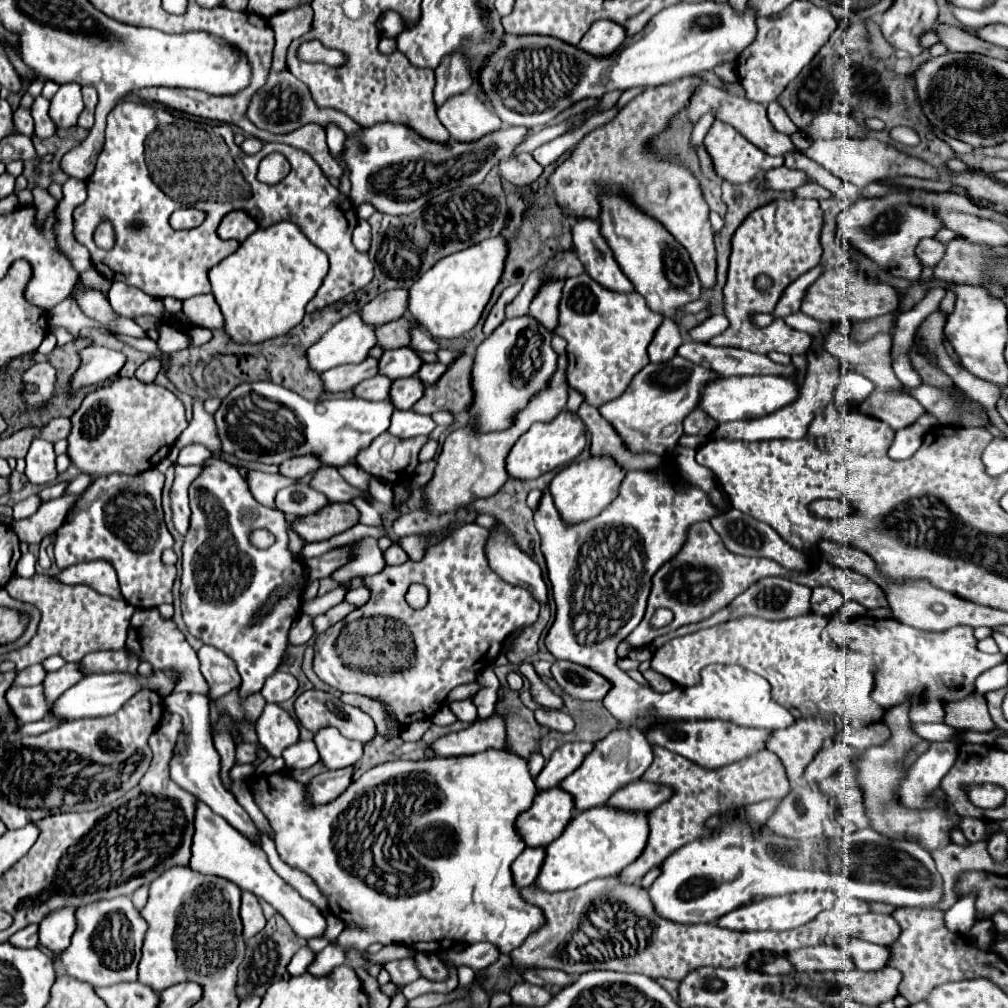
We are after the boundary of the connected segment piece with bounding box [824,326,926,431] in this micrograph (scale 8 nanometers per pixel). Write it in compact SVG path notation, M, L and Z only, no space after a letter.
M846 326L832 332L824 340L824 348L830 354L840 358L854 372L858 372L858 374L862 374L862 376L866 376L868 380L874 382L874 392L862 404L858 404L858 410L862 414L874 416L874 418L890 424L892 429L897 431L914 424L922 414L926 414L926 410L918 400L914 400L914 396L910 396L906 392L906 388L900 384L900 380L896 380L896 374L892 370L892 360L890 360L890 346L892 346L890 334L876 334L872 340L868 340L864 344L854 344L846 334Z

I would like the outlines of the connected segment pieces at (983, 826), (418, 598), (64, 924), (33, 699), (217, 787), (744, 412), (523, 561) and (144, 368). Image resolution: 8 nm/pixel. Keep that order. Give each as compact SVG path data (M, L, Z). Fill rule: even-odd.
M970 818L970 820L962 820L960 828L964 832L964 836L970 840L970 842L988 842L992 838L992 834L988 832L988 824L990 822L984 822L984 820L976 820L976 818Z
M412 584L409 587L409 593L406 593L406 601L414 609L423 608L428 601L429 593L422 584Z
M60 908L56 912L50 912L40 922L40 944L48 946L56 954L60 954L72 938L72 932L76 930L76 908Z
M40 686L10 688L6 692L8 706L12 708L12 714L16 716L18 724L36 722L36 720L42 720L48 714L50 704L44 700L44 696L40 692L42 692Z
M180 692L180 694L168 696L164 702L166 702L168 710L178 712L184 718L180 740L178 740L176 752L174 752L172 760L170 760L170 776L172 776L172 780L180 788L184 788L186 792L192 792L192 796L196 796L200 802L210 806L212 812L216 812L222 818L226 818L244 836L248 836L250 840L260 844L258 830L256 830L254 822L244 812L244 808L236 802L236 798L224 788L224 784L220 780L220 754L216 752L216 746L214 746L214 740L212 740L212 726L210 726L210 720L208 720L208 716L210 716L210 700L208 700L208 696Z
M732 376L732 378L716 378L704 384L704 392L700 396L700 408L720 424L744 418L756 418L770 414L798 398L798 386L782 376Z
M496 522L488 532L490 536L486 540L484 550L490 568L508 584L520 584L528 588L532 596L536 596L536 600L544 604L548 596L540 566L518 548L512 534L502 522Z
M146 360L142 366L138 366L134 376L144 384L152 384L158 372L160 372L160 362L158 360Z

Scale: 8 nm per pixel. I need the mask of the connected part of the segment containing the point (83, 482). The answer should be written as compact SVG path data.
M80 474L76 480L72 480L66 490L64 490L64 496L78 496L80 492L84 492L84 488L92 482L92 478L88 474Z

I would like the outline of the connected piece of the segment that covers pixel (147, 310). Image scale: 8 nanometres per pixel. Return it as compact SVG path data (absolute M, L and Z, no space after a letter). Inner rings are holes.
M112 282L108 300L110 300L112 308L126 318L134 320L136 316L154 316L164 322L168 320L168 312L164 310L160 298L148 296L148 294L140 292L138 288L132 288L124 282Z

